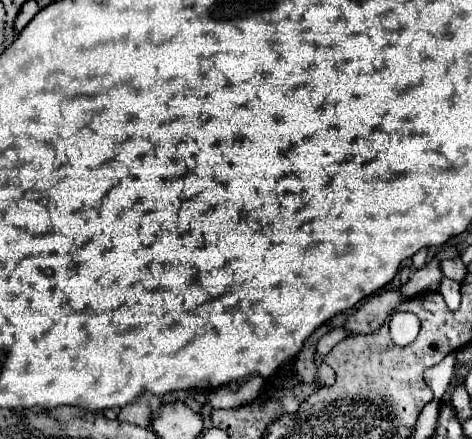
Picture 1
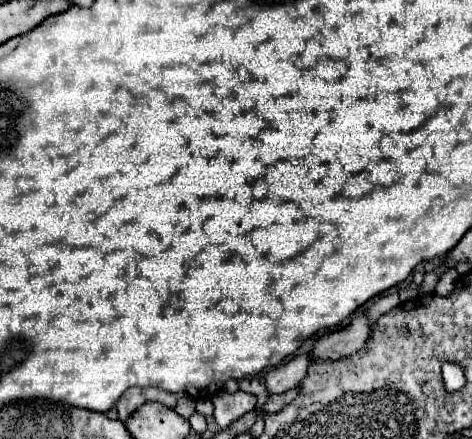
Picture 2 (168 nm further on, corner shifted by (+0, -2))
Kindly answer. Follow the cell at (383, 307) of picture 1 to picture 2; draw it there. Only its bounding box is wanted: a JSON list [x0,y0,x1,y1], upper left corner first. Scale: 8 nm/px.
[309,315,371,361]

